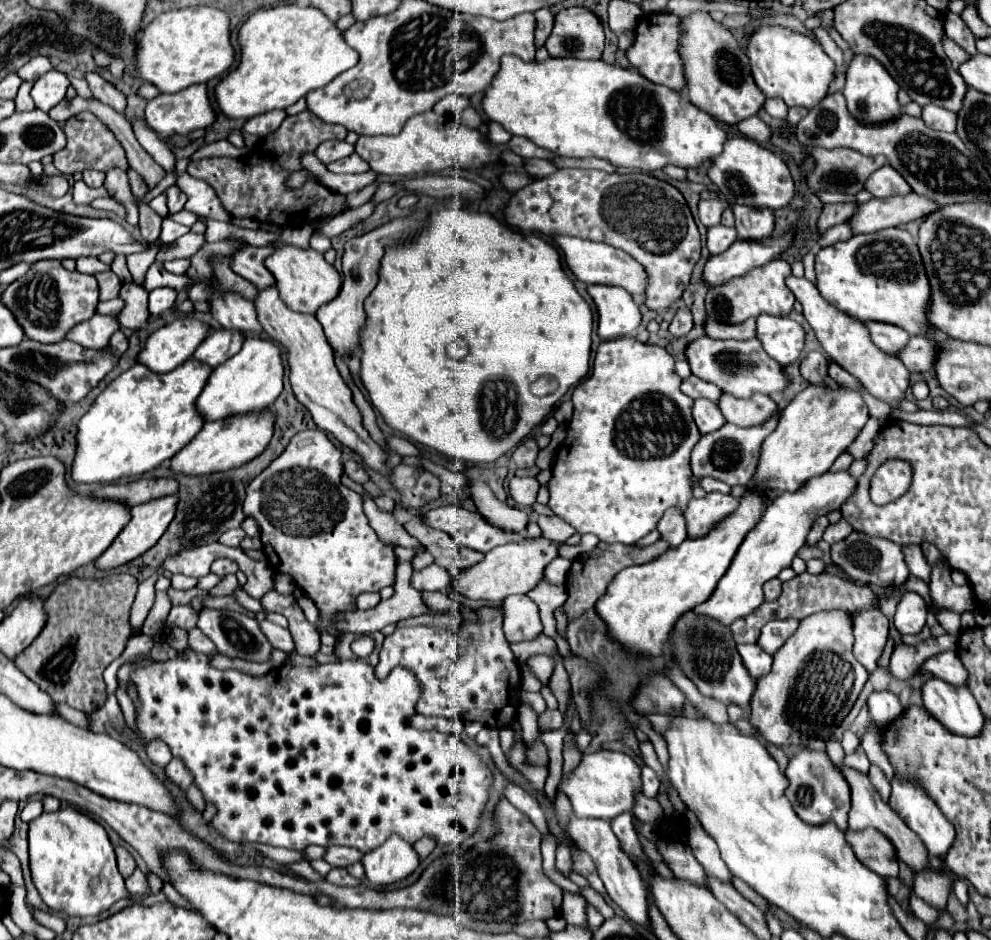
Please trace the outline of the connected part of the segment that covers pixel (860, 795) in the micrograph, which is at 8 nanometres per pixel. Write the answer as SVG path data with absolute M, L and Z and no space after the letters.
M845 764L837 766L843 774L843 778L847 780L851 790L851 809L849 810L849 830L863 830L863 828L875 828L879 832L883 832L897 848L897 856L907 862L911 866L913 872L921 872L927 864L927 850L923 846L923 842L919 840L919 836L907 828L907 824L899 818L899 814L895 810L891 810L891 806L887 802L881 800L879 792L875 790L875 786L871 784L869 776L863 772L855 772L855 768L847 768Z

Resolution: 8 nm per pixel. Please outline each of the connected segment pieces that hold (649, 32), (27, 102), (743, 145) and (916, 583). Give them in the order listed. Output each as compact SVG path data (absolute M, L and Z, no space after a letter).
M649 12L643 14L635 28L635 42L627 50L629 64L653 84L667 86L671 90L683 90L683 60L679 60L679 16L669 12Z
M23 82L19 88L19 94L15 96L15 110L33 110L33 98L31 98L31 89L33 83Z
M735 136L725 142L723 152L715 156L715 160L711 162L707 176L719 188L719 194L729 204L745 204L753 208L777 210L787 206L795 192L795 184L787 164L777 154L761 148L757 142L743 136Z
M909 576L909 580L905 582L905 588L907 590L913 590L913 592L917 592L917 594L923 594L923 600L931 606L933 602L931 602L931 598L929 598L929 586L923 582L923 580L919 580L919 578L915 578L915 576Z

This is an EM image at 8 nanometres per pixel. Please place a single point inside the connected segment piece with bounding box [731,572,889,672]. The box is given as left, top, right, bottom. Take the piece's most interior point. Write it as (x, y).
(804, 595)

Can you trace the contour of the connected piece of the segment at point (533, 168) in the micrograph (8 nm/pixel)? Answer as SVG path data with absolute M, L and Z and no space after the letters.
M525 158L523 160L523 168L531 174L531 176L537 176L537 178L545 178L549 174L553 174L557 168L547 162L547 160L539 160L539 158Z

